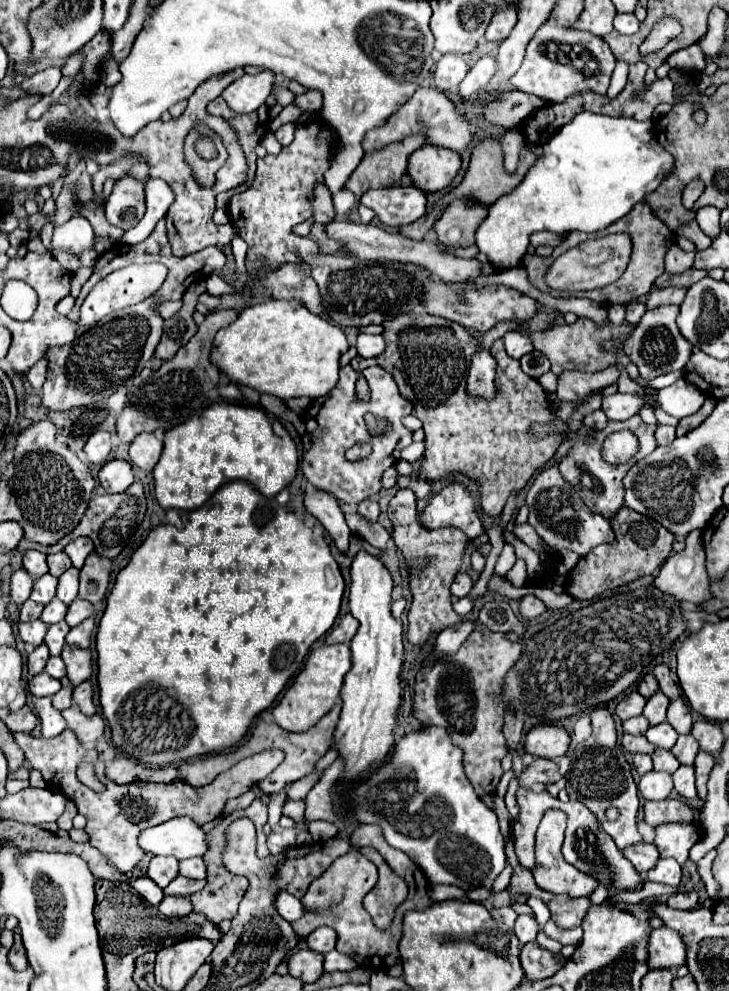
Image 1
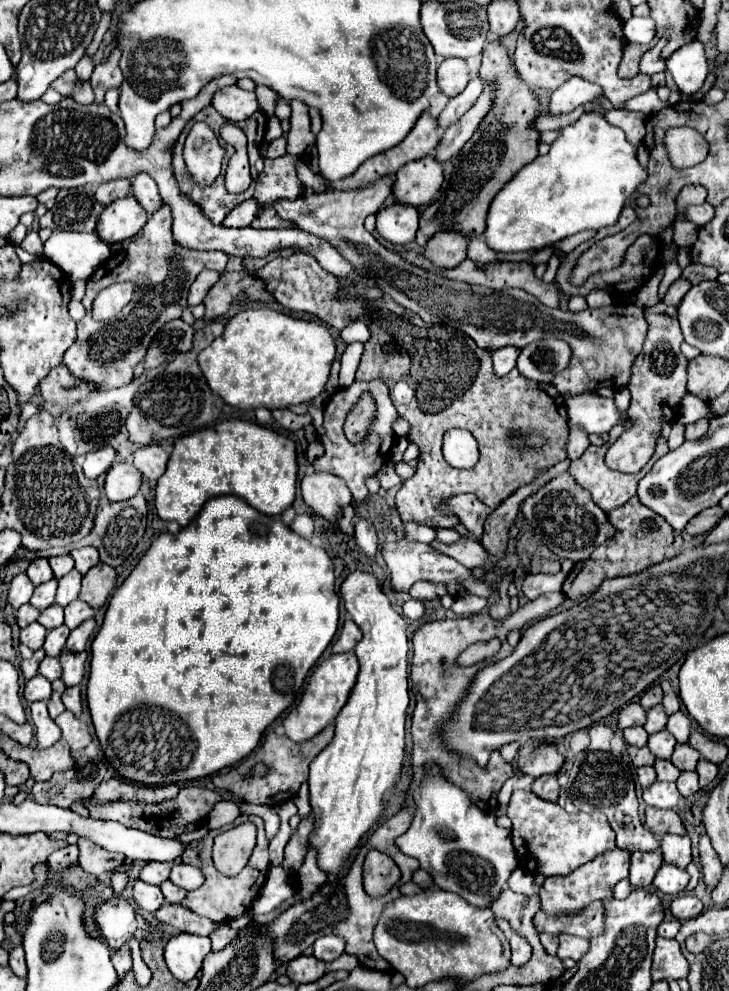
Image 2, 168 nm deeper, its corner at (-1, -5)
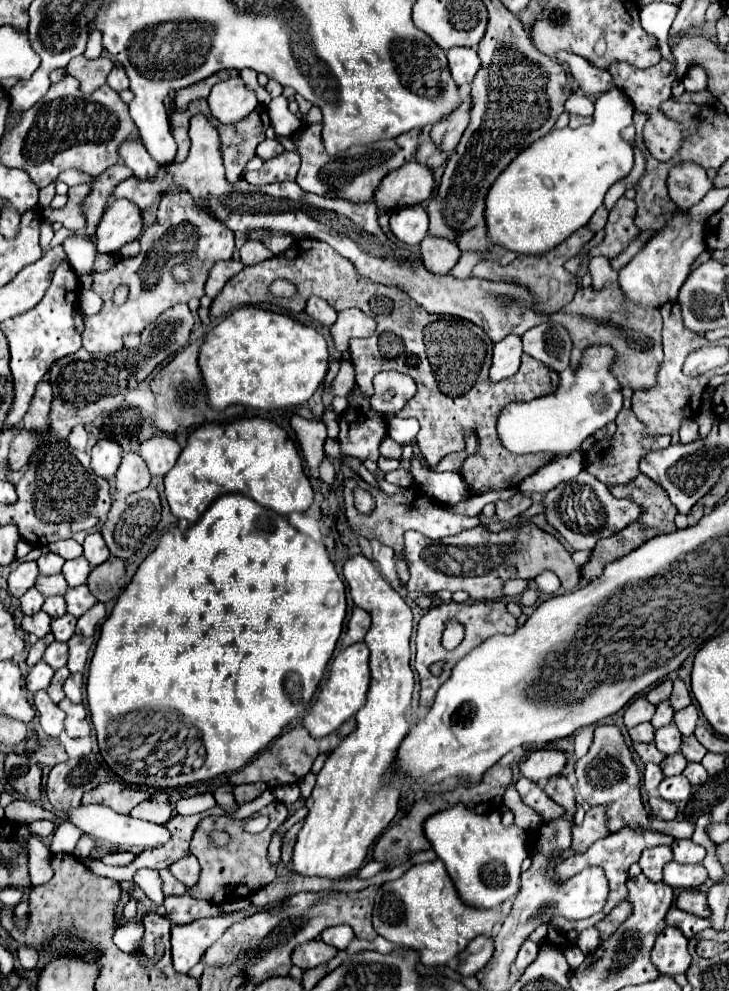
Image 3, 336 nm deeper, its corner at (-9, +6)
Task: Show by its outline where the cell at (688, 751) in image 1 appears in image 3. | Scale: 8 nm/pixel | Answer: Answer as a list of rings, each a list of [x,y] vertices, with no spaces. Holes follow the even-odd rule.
[[[690,735],[690,737],[682,737],[682,745],[680,745],[680,753],[688,759],[688,761],[702,761],[702,757],[704,757],[704,753],[702,751],[706,751],[702,745],[700,745],[700,741],[694,737],[694,735]]]

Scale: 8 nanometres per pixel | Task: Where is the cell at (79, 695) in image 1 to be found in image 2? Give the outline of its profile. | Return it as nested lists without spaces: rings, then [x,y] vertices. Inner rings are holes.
[[[72,686],[72,688],[66,688],[66,692],[62,694],[62,702],[64,706],[74,712],[78,718],[82,714],[82,696],[80,696],[80,686]]]

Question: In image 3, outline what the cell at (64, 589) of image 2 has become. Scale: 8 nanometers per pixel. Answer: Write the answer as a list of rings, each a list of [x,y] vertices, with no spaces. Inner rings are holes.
[[[84,557],[70,559],[62,567],[62,573],[64,573],[64,577],[66,577],[66,581],[68,581],[70,587],[78,587],[78,585],[86,583],[90,571],[92,571],[92,565],[88,565],[88,561]]]

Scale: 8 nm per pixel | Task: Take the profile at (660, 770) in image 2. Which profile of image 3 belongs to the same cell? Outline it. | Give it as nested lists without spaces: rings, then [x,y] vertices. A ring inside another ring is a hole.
[[[674,753],[674,755],[668,755],[662,763],[660,763],[660,769],[666,777],[672,777],[672,775],[680,775],[684,771],[684,767],[688,765],[688,761],[684,759],[682,753]]]

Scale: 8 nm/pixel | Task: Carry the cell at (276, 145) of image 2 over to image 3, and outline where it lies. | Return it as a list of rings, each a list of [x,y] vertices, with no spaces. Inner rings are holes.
[[[266,139],[266,141],[262,141],[258,147],[256,147],[256,157],[260,157],[260,159],[272,159],[272,157],[276,157],[276,155],[280,155],[284,151],[284,147],[276,141],[276,139]]]

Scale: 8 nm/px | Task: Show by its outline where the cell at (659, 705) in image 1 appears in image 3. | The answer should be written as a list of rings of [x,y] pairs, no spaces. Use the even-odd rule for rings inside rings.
[[[664,701],[664,703],[656,705],[656,713],[654,713],[654,717],[652,717],[650,723],[654,725],[654,729],[660,729],[664,725],[670,725],[672,717],[674,717],[674,709],[672,709],[670,701]]]

